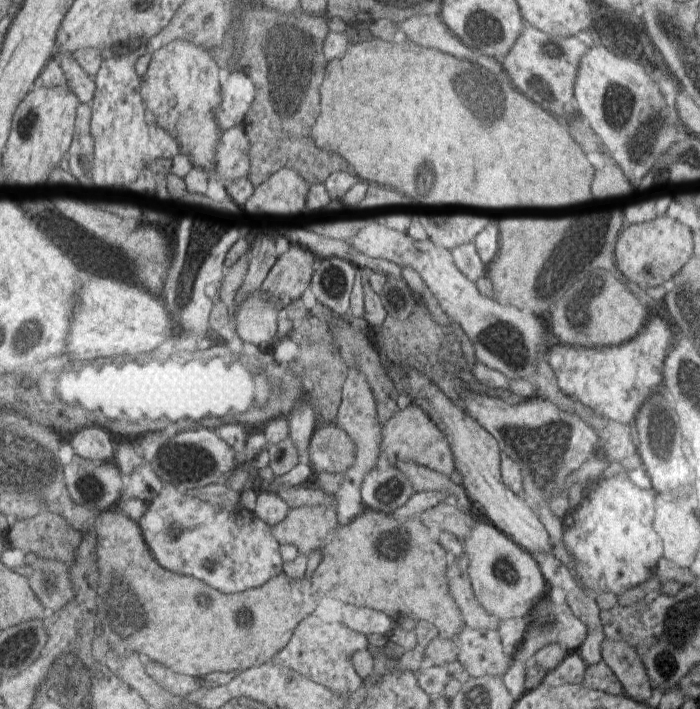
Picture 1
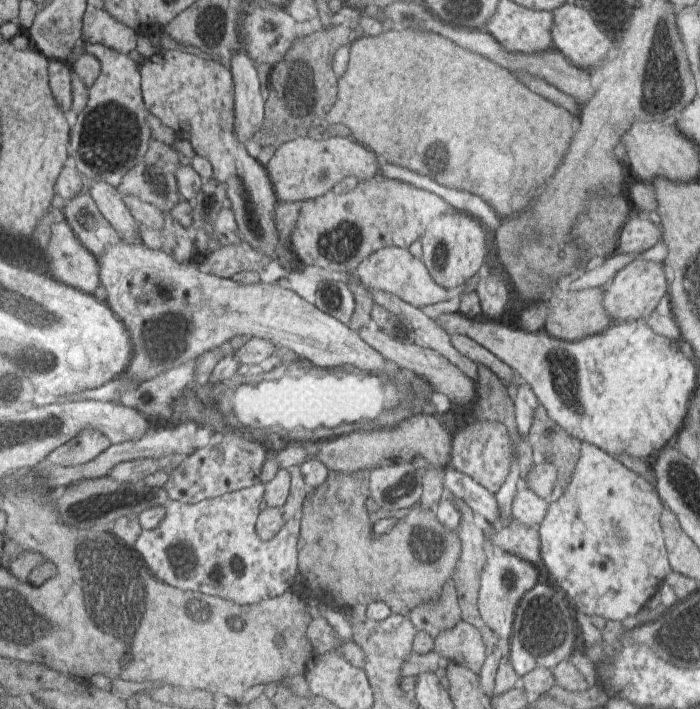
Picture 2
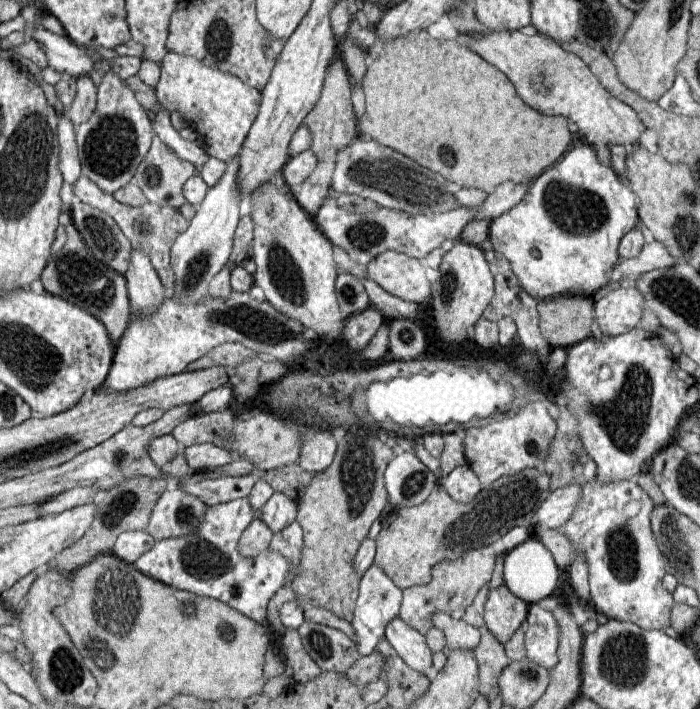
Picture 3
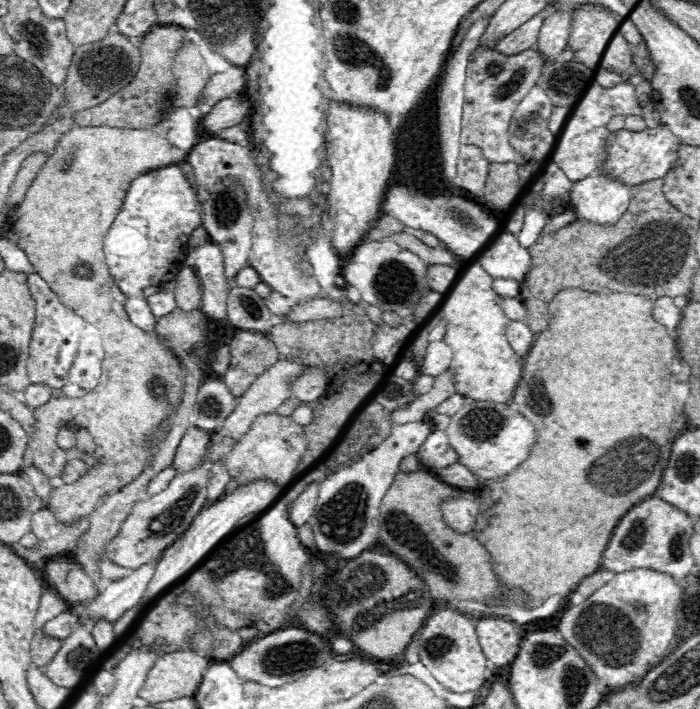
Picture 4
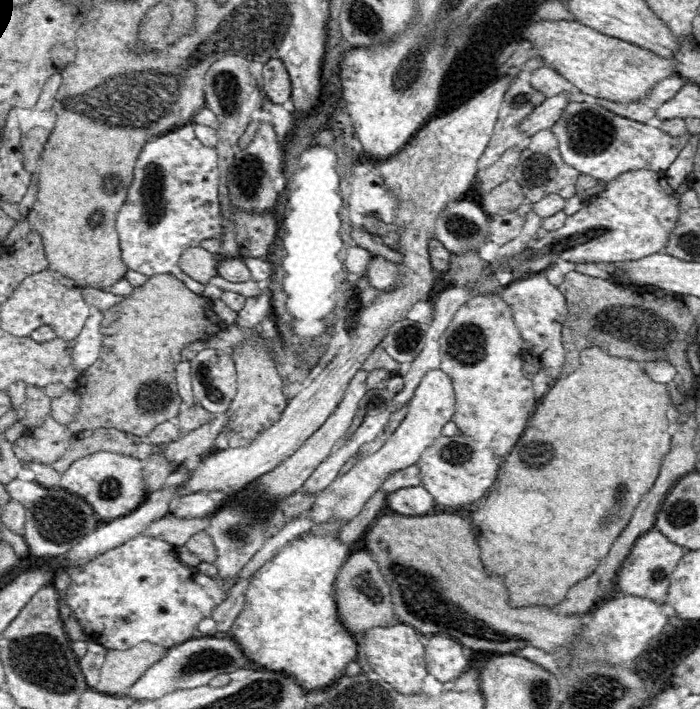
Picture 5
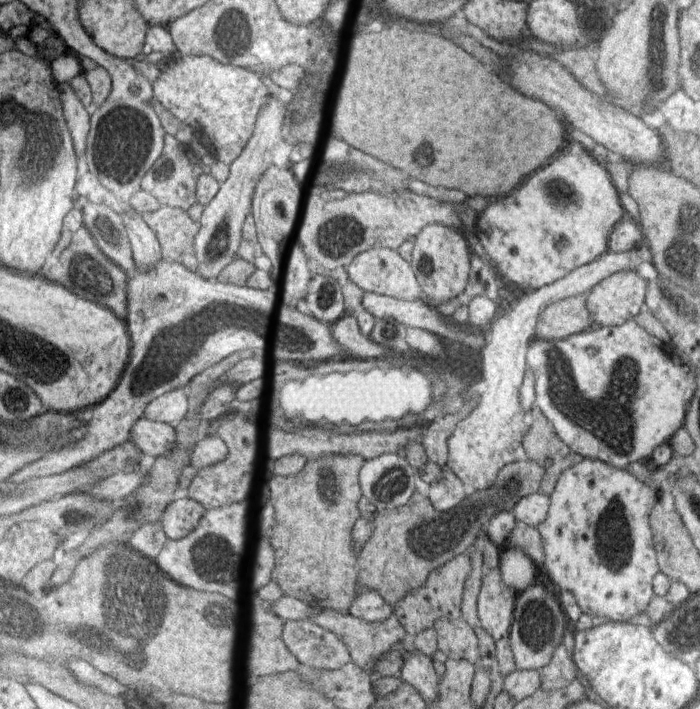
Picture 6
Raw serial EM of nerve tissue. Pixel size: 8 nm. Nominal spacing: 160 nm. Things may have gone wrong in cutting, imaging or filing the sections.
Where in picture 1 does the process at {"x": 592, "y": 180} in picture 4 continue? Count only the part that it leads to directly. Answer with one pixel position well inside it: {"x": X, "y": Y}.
{"x": 237, "y": 93}

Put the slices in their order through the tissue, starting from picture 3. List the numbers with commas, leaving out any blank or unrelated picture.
3, 6, 2, 5, 1, 4

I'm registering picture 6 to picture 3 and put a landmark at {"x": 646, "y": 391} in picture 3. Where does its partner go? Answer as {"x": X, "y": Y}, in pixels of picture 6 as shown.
{"x": 641, "y": 390}

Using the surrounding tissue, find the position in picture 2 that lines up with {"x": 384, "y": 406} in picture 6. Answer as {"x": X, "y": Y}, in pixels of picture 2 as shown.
{"x": 404, "y": 410}

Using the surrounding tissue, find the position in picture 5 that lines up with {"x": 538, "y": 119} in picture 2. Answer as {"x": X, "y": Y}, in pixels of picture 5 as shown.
{"x": 566, "y": 564}

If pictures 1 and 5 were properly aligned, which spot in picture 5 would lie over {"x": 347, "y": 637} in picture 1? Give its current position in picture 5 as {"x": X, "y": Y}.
{"x": 64, "y": 324}

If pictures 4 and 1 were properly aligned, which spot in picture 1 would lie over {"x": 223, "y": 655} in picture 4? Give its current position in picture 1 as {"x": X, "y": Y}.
{"x": 650, "y": 481}

